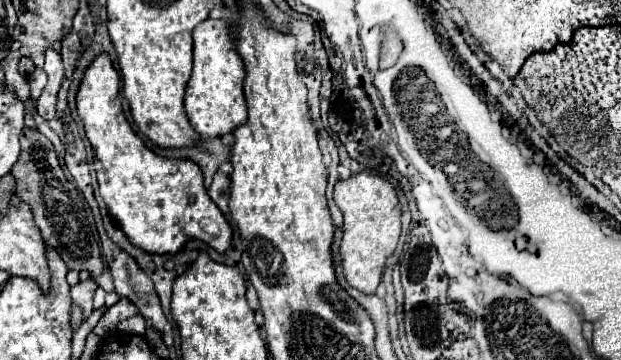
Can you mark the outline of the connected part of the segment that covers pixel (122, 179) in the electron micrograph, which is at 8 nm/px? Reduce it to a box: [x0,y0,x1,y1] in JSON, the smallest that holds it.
[77,56,233,254]

